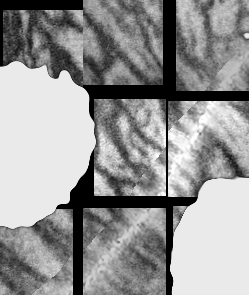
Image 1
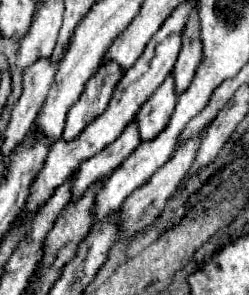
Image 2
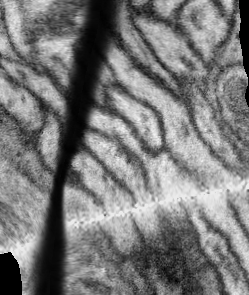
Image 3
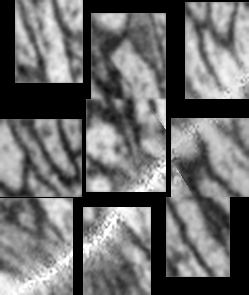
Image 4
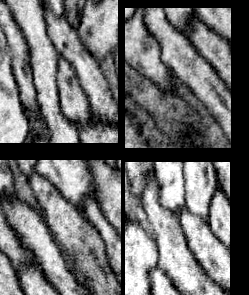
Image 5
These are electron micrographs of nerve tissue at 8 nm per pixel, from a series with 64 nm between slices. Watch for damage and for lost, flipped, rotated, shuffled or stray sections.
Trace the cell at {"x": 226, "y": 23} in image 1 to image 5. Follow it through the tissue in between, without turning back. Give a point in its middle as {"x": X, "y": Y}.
{"x": 225, "y": 222}

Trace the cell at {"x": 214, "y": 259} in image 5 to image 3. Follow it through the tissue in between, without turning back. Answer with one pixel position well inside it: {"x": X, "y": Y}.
{"x": 177, "y": 57}

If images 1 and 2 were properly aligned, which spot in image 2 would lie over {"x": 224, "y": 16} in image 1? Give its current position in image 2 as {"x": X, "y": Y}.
{"x": 18, "y": 1}

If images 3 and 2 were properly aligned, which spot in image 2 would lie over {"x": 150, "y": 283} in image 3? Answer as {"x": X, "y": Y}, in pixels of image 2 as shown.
{"x": 89, "y": 286}

